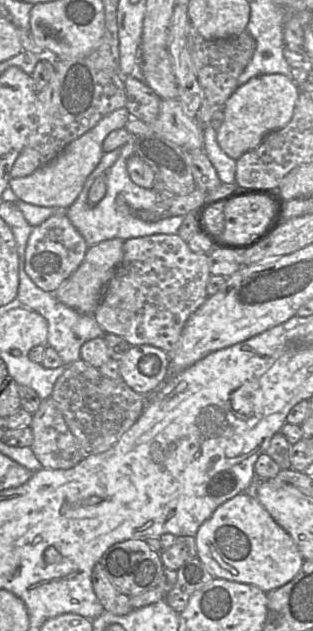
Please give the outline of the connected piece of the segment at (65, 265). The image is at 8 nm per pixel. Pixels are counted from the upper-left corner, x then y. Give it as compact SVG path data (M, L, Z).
M66 213L55 214L33 227L25 251L25 271L43 291L53 293L81 264L89 246Z

